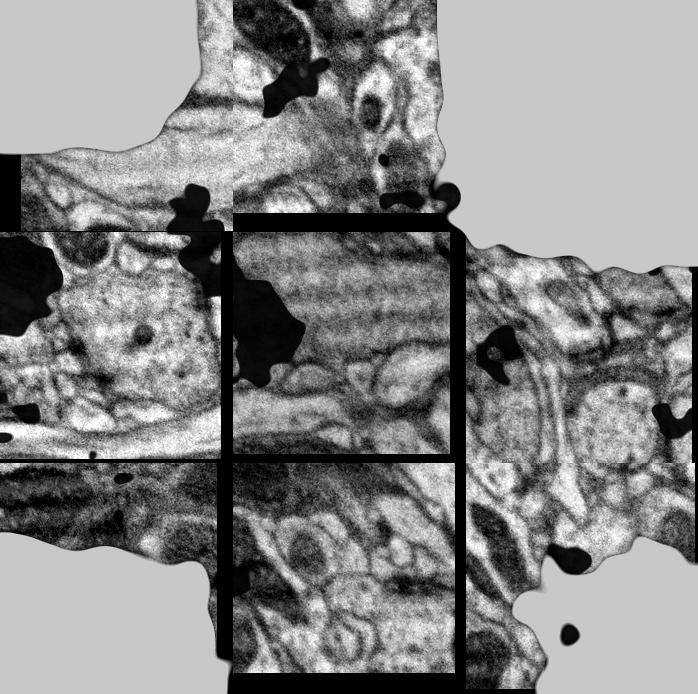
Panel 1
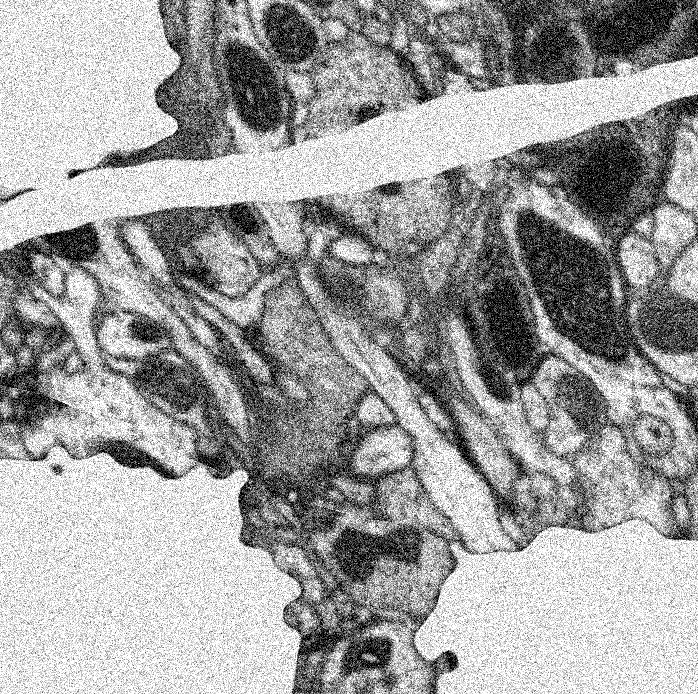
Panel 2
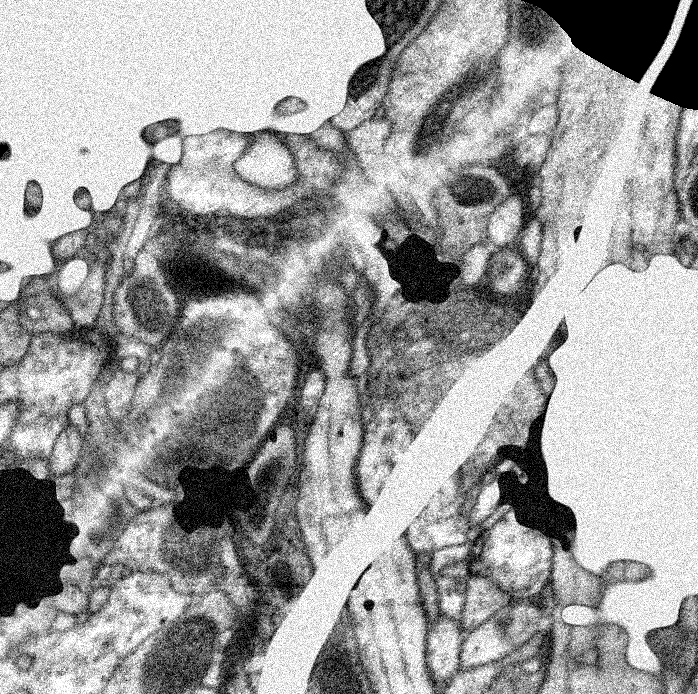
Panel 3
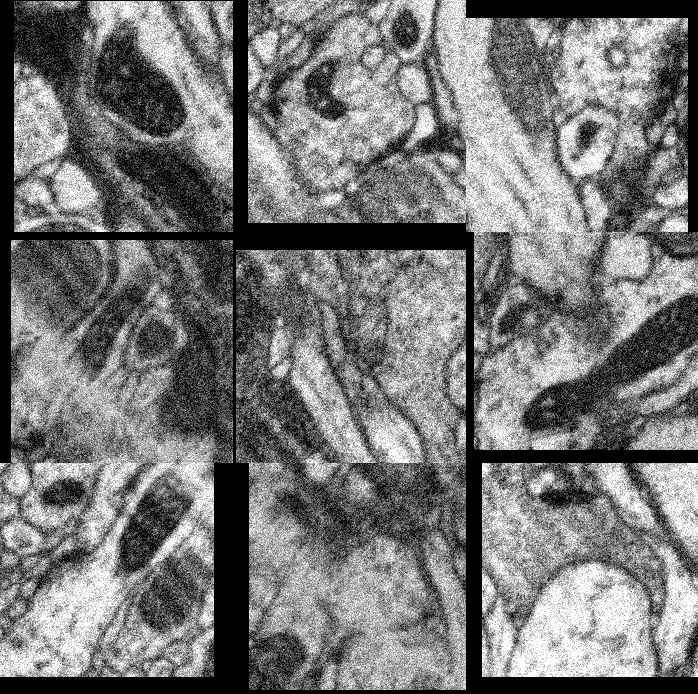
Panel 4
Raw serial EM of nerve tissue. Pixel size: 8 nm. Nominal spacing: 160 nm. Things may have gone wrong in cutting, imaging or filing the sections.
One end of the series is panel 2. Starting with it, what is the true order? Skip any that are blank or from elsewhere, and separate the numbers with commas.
2, 1, 4, 3

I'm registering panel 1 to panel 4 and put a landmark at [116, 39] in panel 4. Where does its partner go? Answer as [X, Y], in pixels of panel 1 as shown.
[3, 515]

